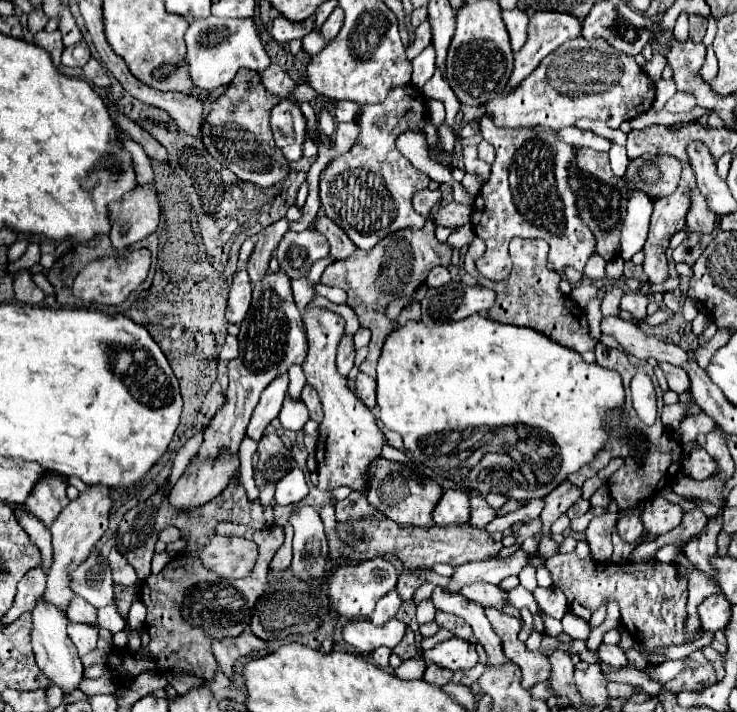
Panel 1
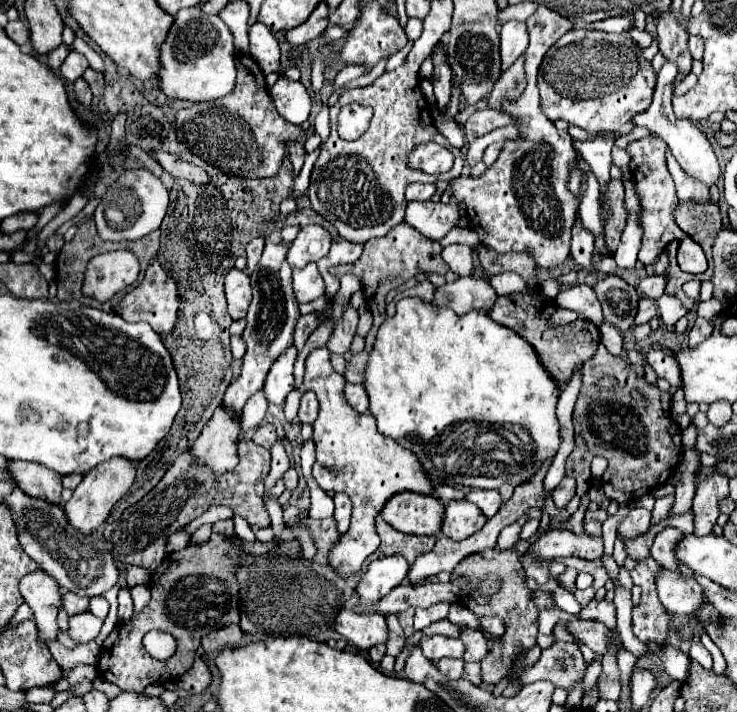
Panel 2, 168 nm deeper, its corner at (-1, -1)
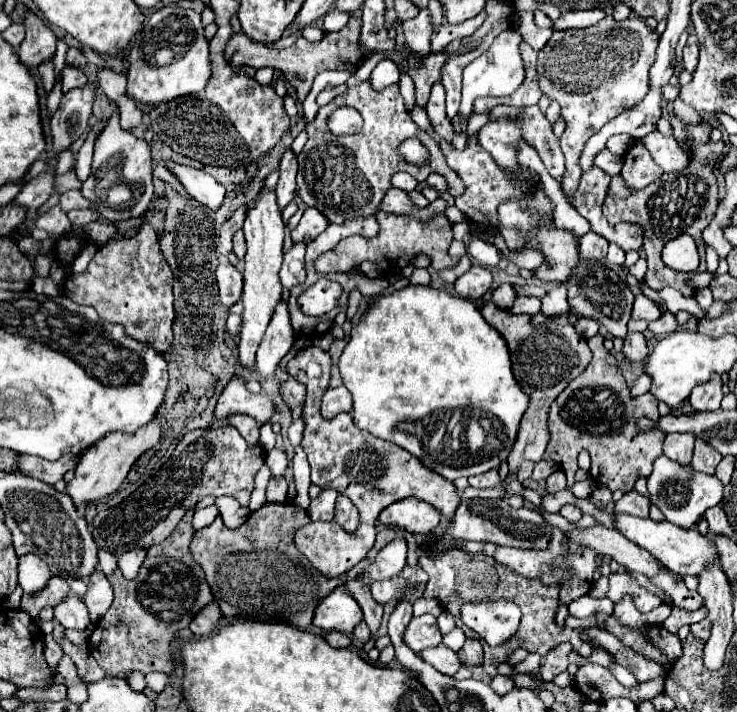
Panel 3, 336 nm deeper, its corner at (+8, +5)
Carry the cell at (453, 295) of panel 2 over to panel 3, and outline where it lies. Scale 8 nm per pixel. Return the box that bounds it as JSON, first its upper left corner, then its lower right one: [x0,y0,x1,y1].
[455,263,493,299]

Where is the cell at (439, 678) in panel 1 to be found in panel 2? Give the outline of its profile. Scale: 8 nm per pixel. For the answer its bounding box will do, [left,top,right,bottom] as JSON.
[436,659,464,679]

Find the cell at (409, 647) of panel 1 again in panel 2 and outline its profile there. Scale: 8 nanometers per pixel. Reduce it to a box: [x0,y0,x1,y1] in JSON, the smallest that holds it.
[386,615,406,657]

